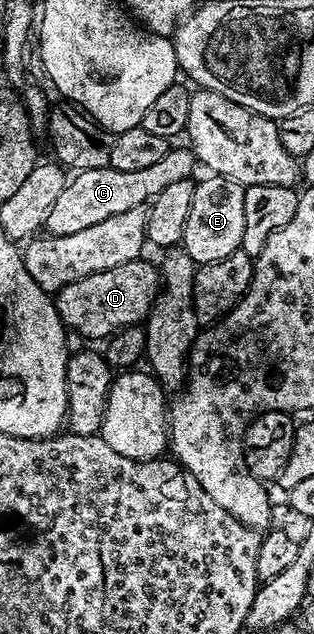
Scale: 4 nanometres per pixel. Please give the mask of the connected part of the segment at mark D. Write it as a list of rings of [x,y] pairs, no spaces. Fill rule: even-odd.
[[[144,261],[127,262],[106,272],[94,272],[55,291],[56,311],[65,327],[81,333],[87,340],[107,340],[127,326],[140,326],[156,303],[156,295],[162,286],[159,269]]]

